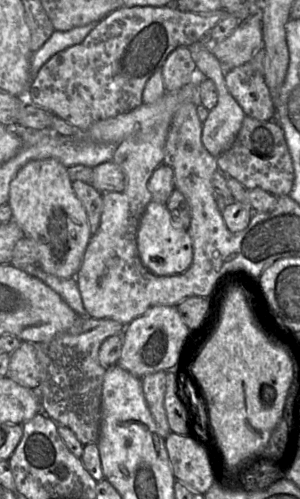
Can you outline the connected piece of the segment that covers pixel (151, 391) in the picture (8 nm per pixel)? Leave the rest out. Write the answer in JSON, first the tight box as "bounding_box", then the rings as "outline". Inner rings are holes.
{"bounding_box":[141,370,171,439],"outline":[[[161,370],[141,378],[148,408],[156,422],[159,435],[164,439],[171,432],[164,407],[166,377],[167,371]]]}

